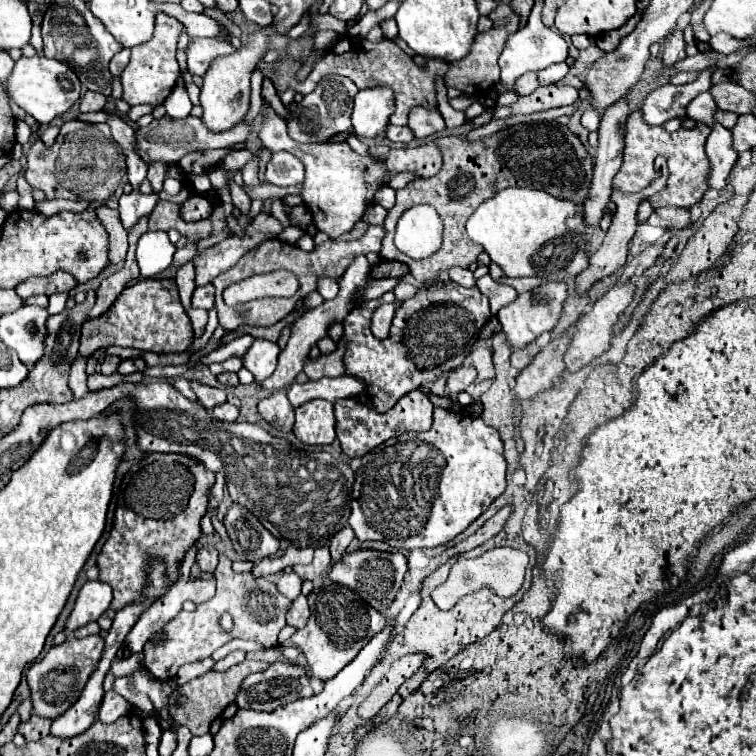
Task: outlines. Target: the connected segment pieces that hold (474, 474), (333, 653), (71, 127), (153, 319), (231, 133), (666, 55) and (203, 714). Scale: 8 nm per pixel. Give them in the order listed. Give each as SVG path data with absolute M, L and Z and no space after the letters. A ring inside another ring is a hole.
M434 408L434 426L428 432L406 432L402 436L394 436L386 442L382 442L378 448L374 448L372 452L368 452L366 456L362 456L362 466L356 472L356 482L354 482L354 490L352 490L352 514L350 514L350 526L356 534L356 538L360 540L382 540L388 542L392 548L396 550L414 550L414 548L434 548L434 546L442 546L446 542L450 542L452 538L456 538L460 532L464 532L482 512L486 512L486 508L504 494L506 490L506 460L504 460L504 444L502 438L498 434L496 428L486 426L482 418L470 418L462 412L452 412L446 408ZM438 452L442 452L446 464L442 468L438 468ZM390 484L394 484L394 492L398 492L396 496L396 508L390 508Z
M322 578L322 588L314 592L308 596L308 604L312 610L310 620L302 630L296 630L296 634L292 634L290 642L304 652L308 660L310 676L326 682L356 658L356 654L372 640L372 636L384 628L386 618L372 608L350 610L350 606L356 606L356 604L362 606L364 602L360 602L358 596L354 596L354 592L350 592L346 586L332 584L326 578ZM314 592L320 592L320 594L314 594Z
M68 120L62 124L58 140L52 148L46 148L38 140L28 150L26 182L32 188L46 192L46 198L68 198L68 200L96 200L104 202L120 186L122 176L126 174L124 156L114 144L110 128L106 124L90 124L82 120Z
M138 280L136 284L122 290L116 302L98 320L86 320L80 338L80 356L92 356L100 348L122 346L150 350L156 354L184 352L192 346L194 334L190 320L180 304L178 288L174 280Z
M164 116L160 120L152 120L146 128L136 130L138 132L138 154L148 164L156 162L156 160L176 164L188 152L198 152L198 150L208 150L208 148L232 148L236 144L244 144L250 130L252 130L252 122L244 122L244 120L238 122L236 126L232 126L230 130L212 132L210 128L206 128L202 118L188 116L184 120L172 120L170 116Z
M674 30L674 34L670 34L664 42L664 50L662 50L662 62L664 66L674 66L676 62L686 58L686 42L682 38L682 30Z
M244 660L236 666L232 666L230 670L226 672L216 672L216 670L210 670L206 672L204 676L200 678L194 678L182 686L178 686L170 700L168 700L168 710L170 710L170 716L174 718L174 722L178 726L188 726L192 730L192 734L206 734L210 730L210 724L216 716L220 716L224 712L224 708L228 704L232 704L240 692L240 686L242 686L242 680L252 674L252 672L260 672L268 668L268 662L264 660Z

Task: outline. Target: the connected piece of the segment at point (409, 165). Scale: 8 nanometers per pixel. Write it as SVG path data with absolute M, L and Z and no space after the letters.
M434 142L414 146L414 148L394 148L390 150L390 160L386 160L394 172L416 172L422 178L434 176L442 168L442 152Z

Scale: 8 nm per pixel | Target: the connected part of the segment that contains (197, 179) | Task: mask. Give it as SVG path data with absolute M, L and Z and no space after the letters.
M208 174L190 176L190 182L195 189L192 190L192 192L190 192L190 195L192 194L200 195L209 191L212 188L212 184L210 182Z

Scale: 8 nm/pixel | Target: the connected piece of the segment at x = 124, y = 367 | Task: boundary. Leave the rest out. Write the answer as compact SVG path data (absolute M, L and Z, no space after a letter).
M128 358L128 360L122 360L120 366L118 366L118 374L126 376L126 374L134 374L134 372L142 372L146 368L144 360L142 358Z

